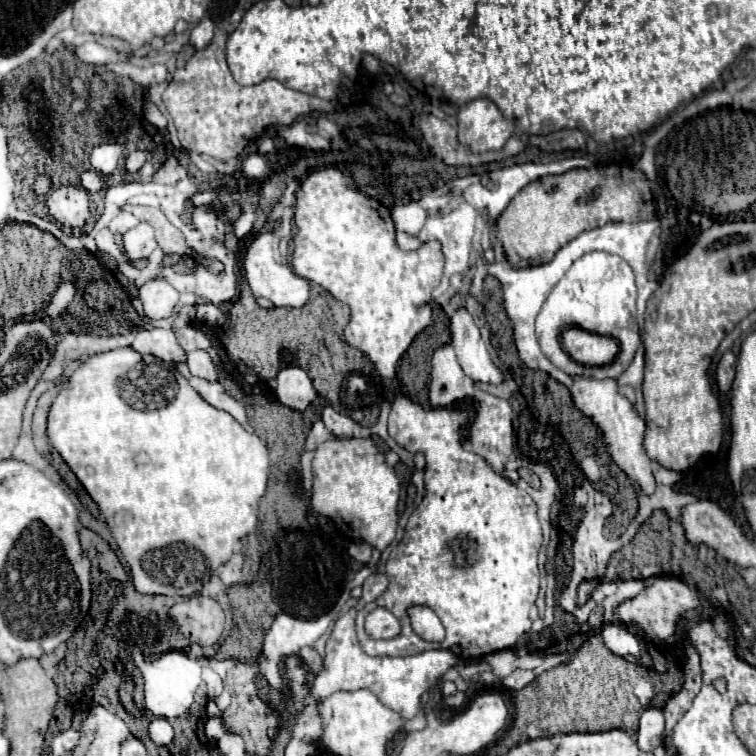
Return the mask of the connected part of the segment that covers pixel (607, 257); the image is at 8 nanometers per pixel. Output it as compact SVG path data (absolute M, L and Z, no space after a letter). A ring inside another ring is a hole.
M590 252L590 254L584 254L582 258L578 258L578 262L574 262L570 266L570 270L566 272L566 276L554 286L552 294L548 296L548 300L544 302L544 306L536 318L536 336L538 336L540 348L546 354L546 358L554 366L558 366L562 372L566 372L568 376L618 380L624 374L624 370L630 366L636 350L642 344L640 328L638 328L634 314L636 314L636 282L634 282L634 272L630 270L630 266L616 254ZM572 326L618 340L620 352L618 352L616 360L608 366L598 366L598 368L576 364L564 352L564 346L560 342L560 332L564 328L572 328Z

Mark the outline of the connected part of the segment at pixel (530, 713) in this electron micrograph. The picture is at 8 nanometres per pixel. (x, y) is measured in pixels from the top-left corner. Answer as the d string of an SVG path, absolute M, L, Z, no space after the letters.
M592 634L570 662L544 672L530 686L514 694L516 724L522 730L530 724L540 726L544 736L604 732L614 728L636 732L642 710L650 706L647 704L656 694L655 686L662 686L660 674L640 664L626 662L606 648L600 634Z

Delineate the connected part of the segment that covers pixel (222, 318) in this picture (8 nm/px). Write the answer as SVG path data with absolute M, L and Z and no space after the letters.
M198 304L196 316L198 316L198 320L206 322L208 326L224 326L224 322L226 322L226 314L212 304Z

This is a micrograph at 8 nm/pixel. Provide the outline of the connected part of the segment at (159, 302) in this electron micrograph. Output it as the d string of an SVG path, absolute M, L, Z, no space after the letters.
M146 282L140 288L140 300L144 302L144 314L148 318L170 318L178 304L178 292L168 282Z

